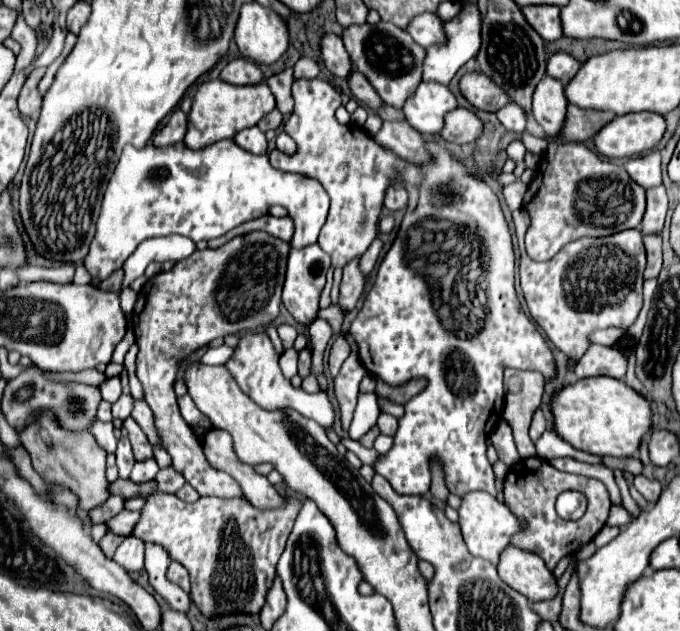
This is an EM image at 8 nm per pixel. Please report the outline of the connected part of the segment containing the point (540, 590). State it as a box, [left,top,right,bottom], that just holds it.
[498,546,558,602]

